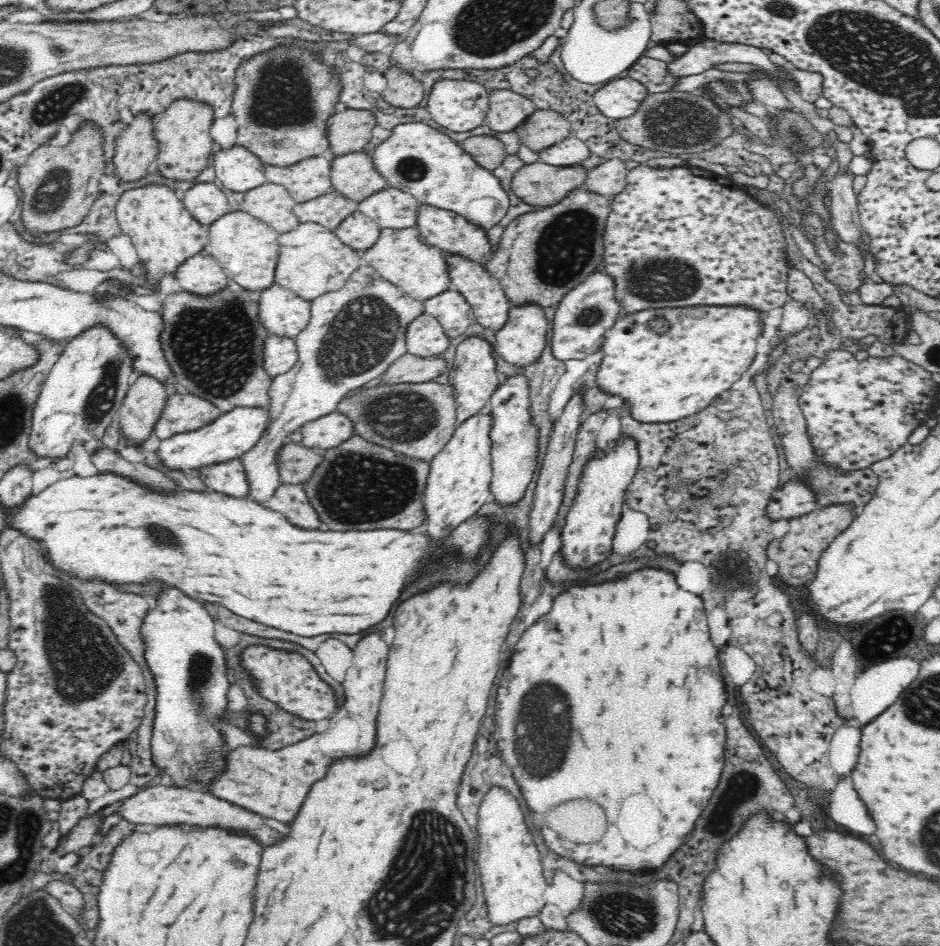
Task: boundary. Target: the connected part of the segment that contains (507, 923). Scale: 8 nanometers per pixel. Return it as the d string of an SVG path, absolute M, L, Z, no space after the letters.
M490 786L478 806L477 832L479 841L477 843L477 854L475 862L480 870L480 878L487 903L487 911L490 921L497 926L511 928L522 918L536 916L540 908L544 906L544 893L548 887L547 875L542 872L541 854L537 844L529 831L525 816L520 809L520 804L510 790L503 786Z

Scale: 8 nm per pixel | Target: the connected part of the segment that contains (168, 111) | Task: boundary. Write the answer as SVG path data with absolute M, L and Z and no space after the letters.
M180 98L162 110L153 130L158 140L158 166L160 174L172 180L195 180L196 176L208 166L208 158L215 145L211 137L214 122L214 109L208 103L195 99Z

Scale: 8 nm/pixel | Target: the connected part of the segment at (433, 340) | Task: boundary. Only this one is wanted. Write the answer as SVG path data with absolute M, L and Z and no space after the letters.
M426 311L412 318L406 326L407 352L416 356L436 356L442 354L451 338L446 335L442 325Z

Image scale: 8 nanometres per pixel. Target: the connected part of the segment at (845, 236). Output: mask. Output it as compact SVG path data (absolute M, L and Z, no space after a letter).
M852 173L834 176L829 188L829 205L832 227L840 241L857 246L865 233L859 217L858 199L852 189L852 178Z

